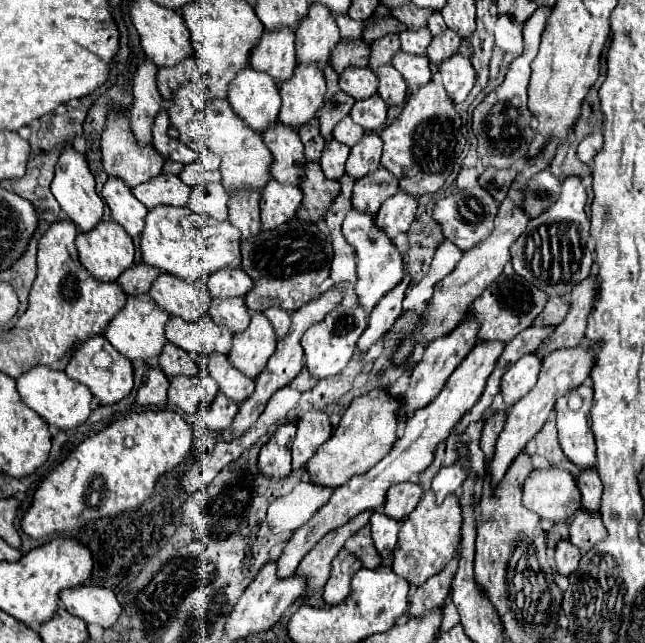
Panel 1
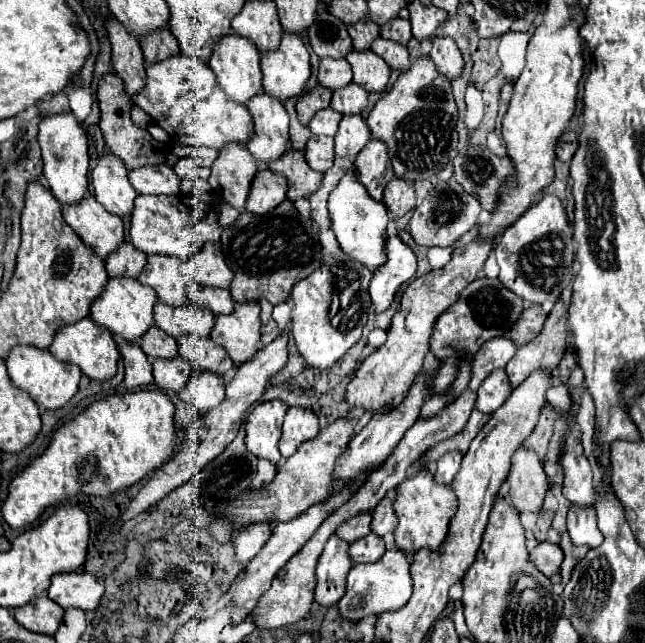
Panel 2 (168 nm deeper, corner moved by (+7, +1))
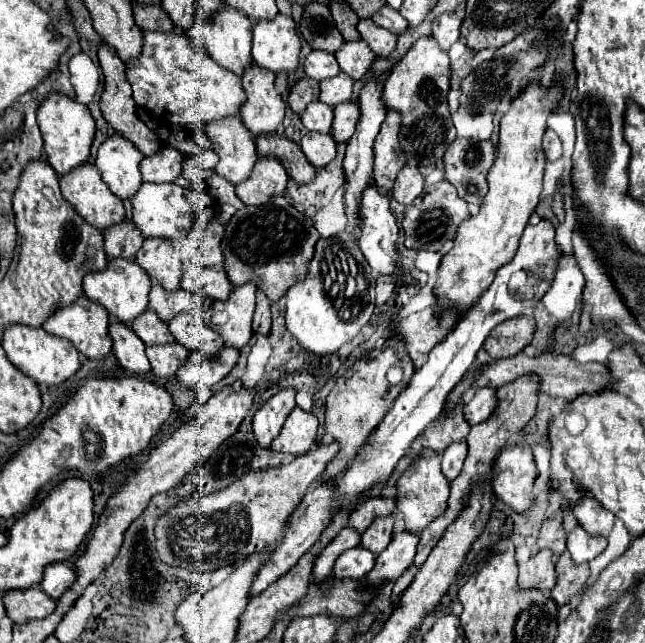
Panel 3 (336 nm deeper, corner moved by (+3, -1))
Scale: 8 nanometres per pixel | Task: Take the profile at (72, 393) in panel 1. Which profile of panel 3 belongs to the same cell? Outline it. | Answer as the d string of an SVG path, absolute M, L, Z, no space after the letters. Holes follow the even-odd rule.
M11 325L3 329L1 345L15 367L25 375L31 375L39 385L59 385L69 379L79 369L79 351L69 339L59 339L57 335L47 335L43 327L27 327L27 325Z

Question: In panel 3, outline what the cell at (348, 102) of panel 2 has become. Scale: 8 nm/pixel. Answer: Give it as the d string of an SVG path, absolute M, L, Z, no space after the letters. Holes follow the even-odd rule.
M339 73L331 79L319 83L319 101L335 107L339 103L347 103L353 95L353 79L345 73Z

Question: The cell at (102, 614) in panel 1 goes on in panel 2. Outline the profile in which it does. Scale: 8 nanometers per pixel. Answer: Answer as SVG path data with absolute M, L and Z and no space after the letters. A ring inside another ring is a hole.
M57 573L47 591L49 599L63 609L95 611L103 597L103 583L87 573Z

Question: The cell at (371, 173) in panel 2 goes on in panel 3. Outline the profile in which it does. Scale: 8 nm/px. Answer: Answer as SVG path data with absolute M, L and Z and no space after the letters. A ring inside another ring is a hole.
M387 111L383 127L375 139L373 179L375 179L377 187L385 193L391 191L399 169L407 163L407 159L399 147L399 127L401 127L399 111Z

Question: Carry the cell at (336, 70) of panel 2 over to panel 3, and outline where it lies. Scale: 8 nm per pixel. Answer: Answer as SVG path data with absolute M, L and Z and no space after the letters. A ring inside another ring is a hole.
M311 51L303 61L303 69L305 69L307 77L317 79L317 81L335 77L341 71L335 61L335 55L327 53L327 51Z

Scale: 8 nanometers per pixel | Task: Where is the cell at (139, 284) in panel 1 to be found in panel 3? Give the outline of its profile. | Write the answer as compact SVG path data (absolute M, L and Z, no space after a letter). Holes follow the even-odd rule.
M123 219L123 223L117 223L117 227L109 227L105 237L105 253L115 259L115 257L125 257L125 259L135 259L135 253L139 251L143 243L141 231L133 225L133 221Z

